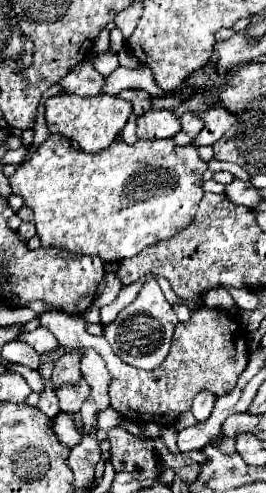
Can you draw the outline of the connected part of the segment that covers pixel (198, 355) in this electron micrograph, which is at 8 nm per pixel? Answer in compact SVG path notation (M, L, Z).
M30 308L18 310L16 324L24 326L30 320L38 320L40 326L46 326L68 350L94 348L106 360L112 374L110 406L118 410L122 418L136 424L156 422L160 426L172 426L182 412L190 410L192 398L202 390L208 390L214 396L226 396L226 392L230 392L230 388L234 388L238 382L238 376L244 372L250 358L250 338L248 332L240 326L236 314L214 308L200 308L198 312L192 312L188 322L176 324L170 352L164 364L154 370L140 370L118 360L106 338L88 334L82 318L78 316L64 312L36 314Z

